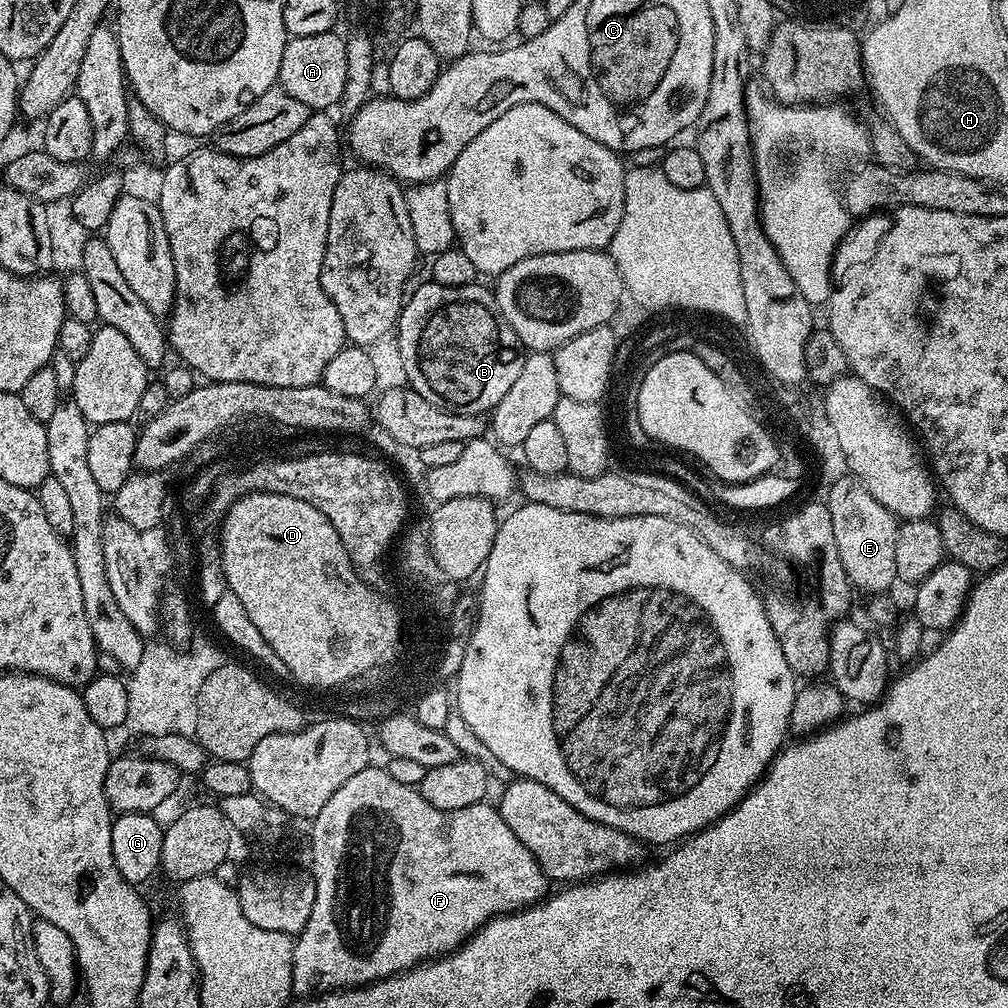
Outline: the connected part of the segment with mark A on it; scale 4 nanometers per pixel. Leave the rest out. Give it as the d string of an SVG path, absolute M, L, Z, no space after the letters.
M333 30L326 34L310 34L310 38L291 37L282 54L279 87L290 98L298 98L310 110L328 110L339 105L347 76L345 37Z

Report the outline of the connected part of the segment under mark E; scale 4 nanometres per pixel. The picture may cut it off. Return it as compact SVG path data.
M845 475L826 488L826 503L830 518L834 518L834 543L838 546L838 558L842 558L842 570L857 593L884 594L892 583L897 583L894 550L898 517L866 486L851 475Z

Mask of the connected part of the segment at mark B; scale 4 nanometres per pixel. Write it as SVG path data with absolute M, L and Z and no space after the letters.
M460 304L460 308L440 312L440 316L428 324L428 332L424 332L424 369L419 375L428 383L427 391L449 409L471 416L488 414L498 402L502 402L506 390L510 390L512 383L518 379L525 355L526 349L518 334L514 334L510 325L495 311L484 312L484 308L476 308L476 304Z

